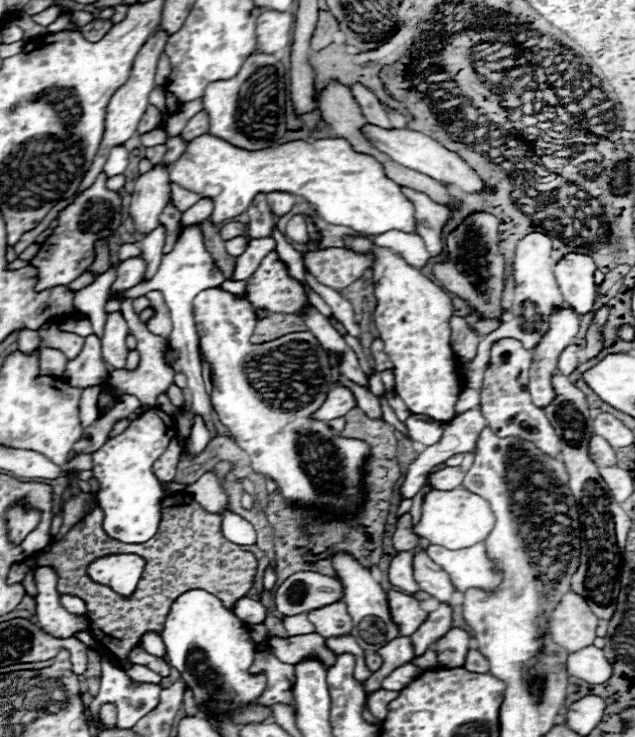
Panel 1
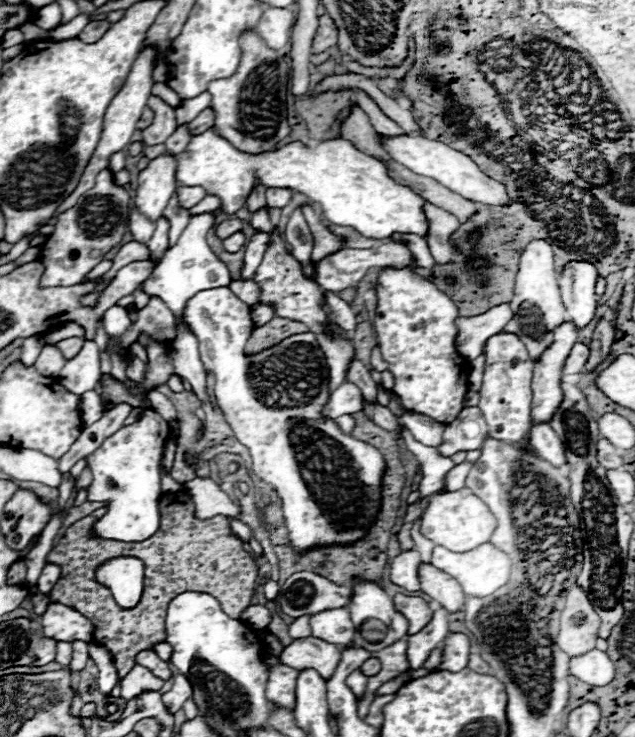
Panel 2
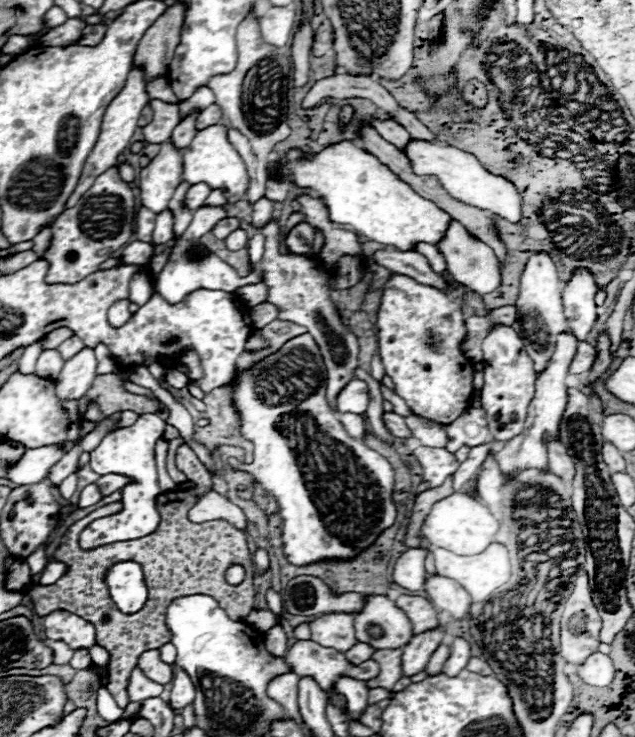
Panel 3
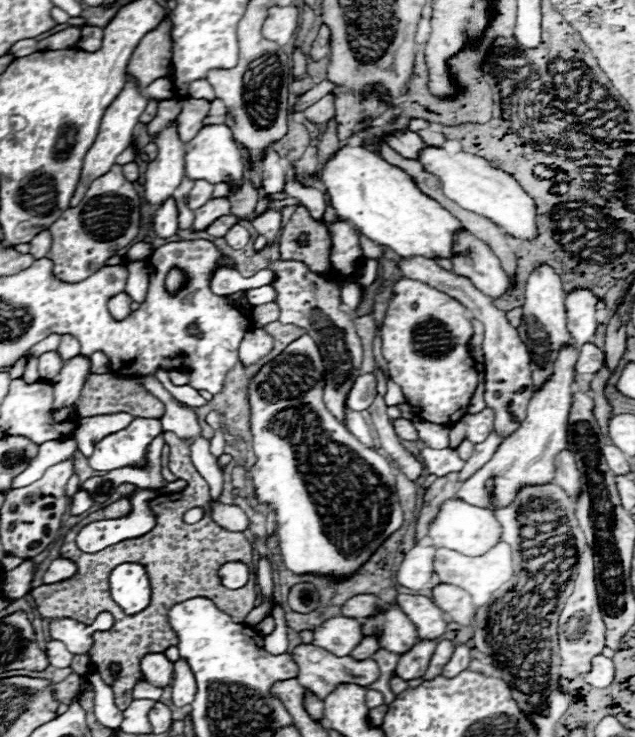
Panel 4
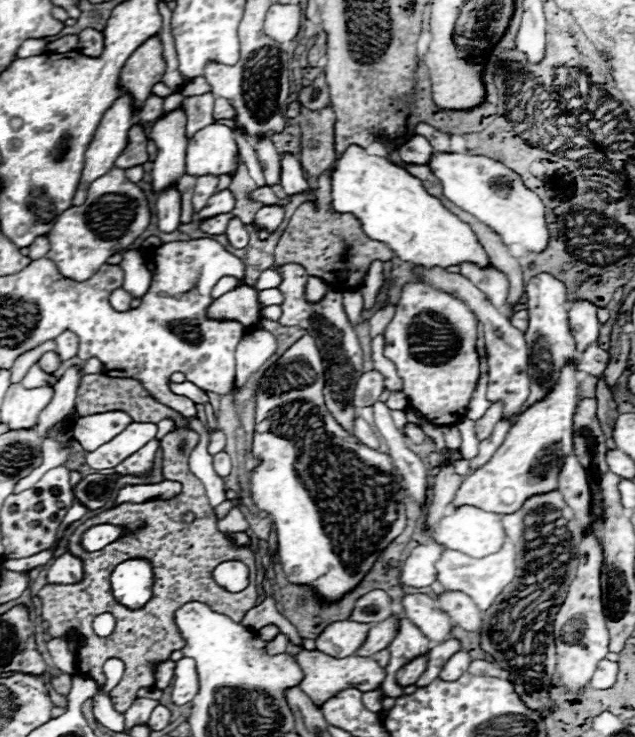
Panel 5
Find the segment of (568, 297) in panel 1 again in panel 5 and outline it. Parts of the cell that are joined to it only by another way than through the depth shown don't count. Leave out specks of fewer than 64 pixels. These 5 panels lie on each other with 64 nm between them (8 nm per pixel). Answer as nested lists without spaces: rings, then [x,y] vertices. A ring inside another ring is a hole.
[[[574,300],[568,310],[568,320],[578,352],[584,352],[586,346],[598,340],[600,322],[596,316],[596,306],[590,300]]]

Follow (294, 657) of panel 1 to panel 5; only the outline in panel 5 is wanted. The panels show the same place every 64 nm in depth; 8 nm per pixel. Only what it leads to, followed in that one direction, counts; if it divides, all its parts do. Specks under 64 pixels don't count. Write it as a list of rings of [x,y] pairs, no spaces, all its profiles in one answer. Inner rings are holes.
[[[302,648],[298,654],[296,654],[296,662],[300,664],[302,672],[304,672],[304,678],[302,678],[302,684],[300,688],[306,692],[306,696],[322,706],[330,696],[334,696],[338,690],[344,690],[344,688],[358,688],[362,692],[370,692],[370,690],[376,690],[378,684],[384,680],[386,672],[384,668],[378,666],[376,660],[372,658],[360,658],[360,656],[348,656],[346,660],[338,660],[338,658],[332,658],[332,656],[326,656],[324,652],[318,652],[318,650],[306,650]]]

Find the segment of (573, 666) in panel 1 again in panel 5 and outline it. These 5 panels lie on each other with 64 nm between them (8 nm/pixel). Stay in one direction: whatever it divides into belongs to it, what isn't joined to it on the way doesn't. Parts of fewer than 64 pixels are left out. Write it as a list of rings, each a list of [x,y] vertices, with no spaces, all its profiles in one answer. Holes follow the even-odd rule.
[[[600,660],[592,680],[590,680],[590,686],[592,688],[598,688],[598,690],[604,690],[604,688],[610,688],[614,686],[616,682],[616,674],[618,674],[618,664],[616,662],[610,662],[610,660]]]

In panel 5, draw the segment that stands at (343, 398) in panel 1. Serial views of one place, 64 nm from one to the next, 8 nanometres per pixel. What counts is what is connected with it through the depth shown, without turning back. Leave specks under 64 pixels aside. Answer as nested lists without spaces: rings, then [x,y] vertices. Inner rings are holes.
[[[372,370],[372,372],[364,372],[358,378],[358,388],[354,392],[354,406],[356,408],[364,408],[364,406],[372,406],[380,392],[384,388],[384,378],[380,372]]]

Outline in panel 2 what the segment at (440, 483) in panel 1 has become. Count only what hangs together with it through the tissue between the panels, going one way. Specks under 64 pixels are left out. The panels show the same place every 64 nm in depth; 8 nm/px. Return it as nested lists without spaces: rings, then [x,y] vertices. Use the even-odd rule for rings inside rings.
[[[474,450],[474,452],[468,452],[466,454],[466,460],[458,466],[454,466],[446,476],[444,476],[444,488],[454,492],[454,490],[460,490],[464,488],[464,482],[466,482],[466,476],[468,476],[468,470],[470,466],[480,458],[480,450]]]

